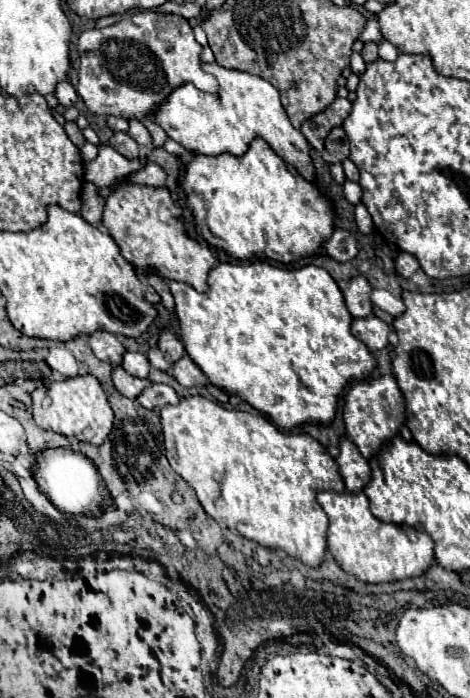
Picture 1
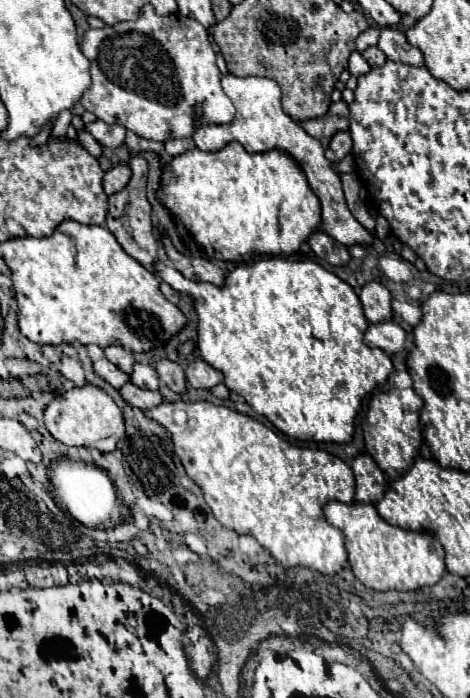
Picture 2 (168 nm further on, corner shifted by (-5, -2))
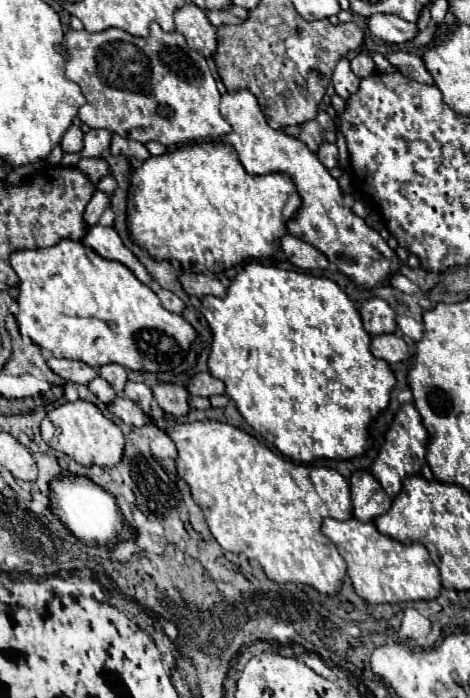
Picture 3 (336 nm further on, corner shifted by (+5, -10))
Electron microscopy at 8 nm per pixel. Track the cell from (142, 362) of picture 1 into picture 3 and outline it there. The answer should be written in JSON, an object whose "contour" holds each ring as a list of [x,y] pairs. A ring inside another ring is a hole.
{"contour":[[[128,382],[126,388],[124,388],[124,396],[130,398],[132,402],[136,402],[144,414],[150,412],[152,390],[150,390],[146,384],[140,384],[140,382]]]}

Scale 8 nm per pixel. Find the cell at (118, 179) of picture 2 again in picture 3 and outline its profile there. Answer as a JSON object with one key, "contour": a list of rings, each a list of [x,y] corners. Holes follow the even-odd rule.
{"contour":[[[96,190],[94,196],[92,196],[92,200],[88,202],[88,206],[86,206],[86,210],[84,210],[84,222],[86,222],[86,226],[88,226],[88,228],[96,226],[98,220],[100,220],[100,216],[102,216],[102,212],[104,212],[108,206],[110,206],[110,198],[108,198],[104,192]]]}

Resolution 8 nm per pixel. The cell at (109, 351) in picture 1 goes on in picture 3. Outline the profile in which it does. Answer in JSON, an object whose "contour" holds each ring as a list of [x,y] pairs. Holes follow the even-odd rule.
{"contour":[[[106,364],[100,368],[100,376],[116,390],[116,394],[122,394],[124,392],[124,386],[128,382],[126,378],[126,370],[118,364]]]}

